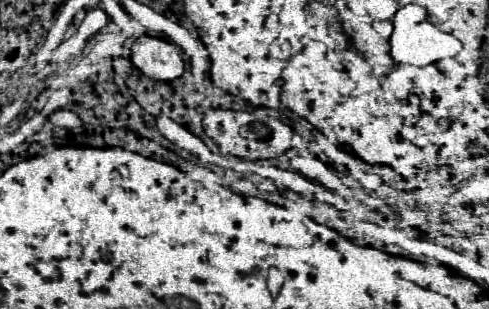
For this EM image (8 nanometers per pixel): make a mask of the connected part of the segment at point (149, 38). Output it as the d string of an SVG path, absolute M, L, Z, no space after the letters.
M141 34L135 38L131 46L131 60L145 76L159 82L175 80L185 70L181 48L155 34Z

